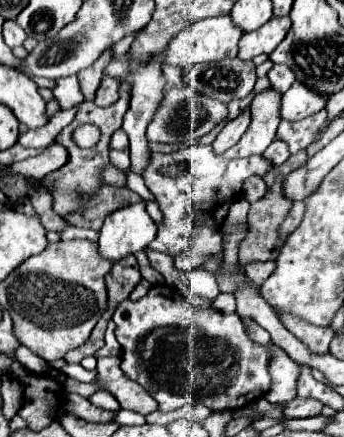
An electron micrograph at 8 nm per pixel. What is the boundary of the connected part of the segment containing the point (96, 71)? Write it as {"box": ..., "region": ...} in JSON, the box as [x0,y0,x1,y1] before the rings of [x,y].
{"box":[77,50,113,100],"region":[[[105,50],[97,62],[93,62],[93,66],[81,70],[77,76],[79,76],[79,84],[81,84],[81,90],[83,90],[83,96],[85,100],[93,100],[95,98],[95,90],[99,88],[99,82],[103,78],[103,68],[111,62],[113,58],[113,52],[111,50]]]}

